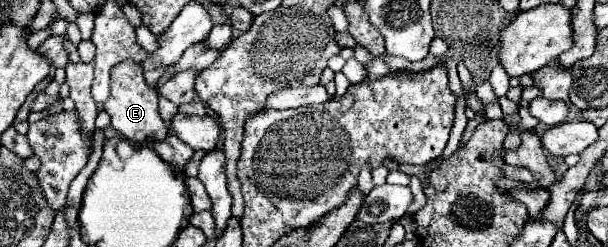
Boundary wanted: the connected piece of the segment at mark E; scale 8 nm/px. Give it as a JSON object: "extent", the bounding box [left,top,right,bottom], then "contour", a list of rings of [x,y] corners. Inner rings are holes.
{"extent":[104,60,168,142],"contour":[[[124,60],[116,64],[110,72],[110,96],[104,102],[104,110],[112,118],[112,126],[118,134],[128,138],[130,142],[146,142],[146,140],[164,140],[168,136],[168,128],[158,114],[158,92],[144,82],[144,70],[134,60]]]}

